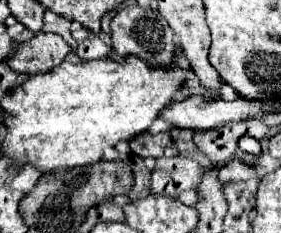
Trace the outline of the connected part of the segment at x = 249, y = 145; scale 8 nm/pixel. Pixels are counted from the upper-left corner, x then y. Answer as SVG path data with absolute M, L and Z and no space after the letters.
M242 136L240 140L238 140L238 146L240 146L240 150L242 152L248 152L248 154L260 154L260 144L258 144L258 140L256 138L252 138L252 136Z

